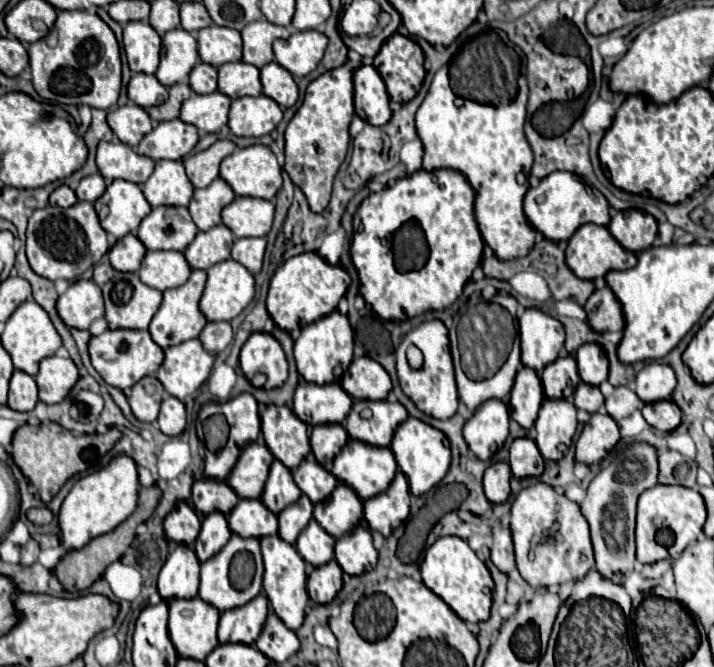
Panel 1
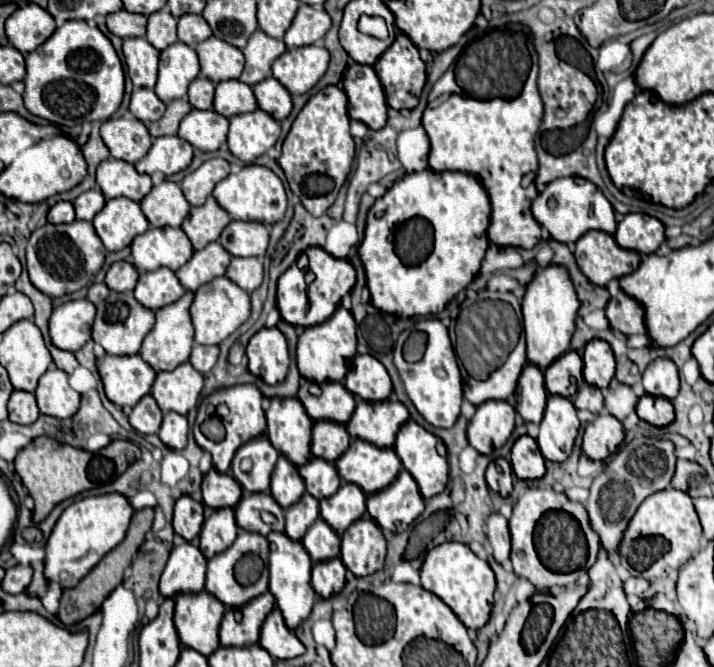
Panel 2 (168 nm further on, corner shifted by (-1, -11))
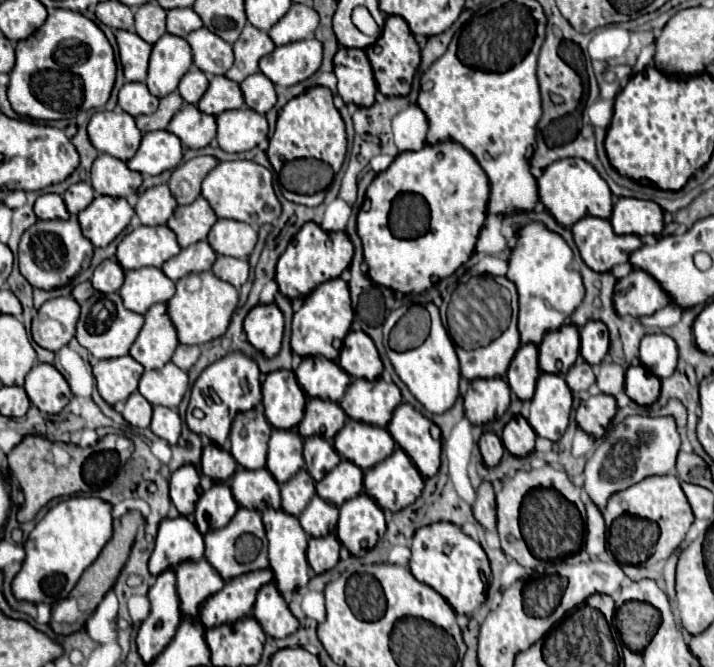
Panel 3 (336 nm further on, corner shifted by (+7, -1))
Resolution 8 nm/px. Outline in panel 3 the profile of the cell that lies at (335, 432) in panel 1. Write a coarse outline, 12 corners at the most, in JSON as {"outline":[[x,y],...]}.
{"outline":[[310,398],[298,432],[328,442],[346,414],[336,402]]}

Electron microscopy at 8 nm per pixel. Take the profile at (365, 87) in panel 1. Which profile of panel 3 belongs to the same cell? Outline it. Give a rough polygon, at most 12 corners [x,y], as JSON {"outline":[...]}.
{"outline":[[338,48],[334,74],[346,104],[370,108],[378,92],[366,50]]}

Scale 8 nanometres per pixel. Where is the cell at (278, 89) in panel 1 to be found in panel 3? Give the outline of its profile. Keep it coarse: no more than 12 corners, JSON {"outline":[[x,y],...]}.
{"outline":[[256,72],[242,84],[246,106],[266,114],[276,104],[274,84]]}

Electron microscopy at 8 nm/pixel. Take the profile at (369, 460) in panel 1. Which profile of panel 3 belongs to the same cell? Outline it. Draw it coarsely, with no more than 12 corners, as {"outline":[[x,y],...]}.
{"outline":[[350,418],[336,452],[362,470],[388,458],[396,444],[386,428]]}

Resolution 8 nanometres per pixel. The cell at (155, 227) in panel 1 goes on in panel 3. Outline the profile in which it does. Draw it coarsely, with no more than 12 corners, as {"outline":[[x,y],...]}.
{"outline":[[138,226],[118,244],[124,270],[162,266],[180,246],[168,226]]}

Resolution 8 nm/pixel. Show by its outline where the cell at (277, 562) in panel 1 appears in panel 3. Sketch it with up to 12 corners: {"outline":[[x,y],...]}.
{"outline":[[284,510],[262,512],[280,594],[310,580],[308,536]]}

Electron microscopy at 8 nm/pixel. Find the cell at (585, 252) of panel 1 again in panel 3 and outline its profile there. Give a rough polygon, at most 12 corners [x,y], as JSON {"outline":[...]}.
{"outline":[[578,220],[572,234],[594,272],[610,272],[642,246],[608,220]]}

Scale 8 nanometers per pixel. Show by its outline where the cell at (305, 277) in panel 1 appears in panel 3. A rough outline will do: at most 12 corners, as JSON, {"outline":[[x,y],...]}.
{"outline":[[308,222],[280,256],[282,296],[310,296],[352,260],[346,234]]}

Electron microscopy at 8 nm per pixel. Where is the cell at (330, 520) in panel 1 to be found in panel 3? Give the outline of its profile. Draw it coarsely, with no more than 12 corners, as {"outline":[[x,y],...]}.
{"outline":[[342,460],[316,494],[334,506],[362,492],[364,472]]}

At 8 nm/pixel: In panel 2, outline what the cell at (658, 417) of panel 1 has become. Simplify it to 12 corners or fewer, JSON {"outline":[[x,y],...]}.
{"outline":[[644,394],[636,414],[654,426],[674,420],[672,402]]}

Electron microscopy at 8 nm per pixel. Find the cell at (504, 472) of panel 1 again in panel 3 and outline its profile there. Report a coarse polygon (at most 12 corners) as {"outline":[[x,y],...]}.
{"outline":[[492,432],[478,446],[486,466],[494,468],[504,456],[504,444]]}

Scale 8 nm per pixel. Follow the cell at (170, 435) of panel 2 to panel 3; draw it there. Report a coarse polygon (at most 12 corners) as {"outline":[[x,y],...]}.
{"outline":[[154,406],[150,430],[176,444],[180,416],[176,408]]}

